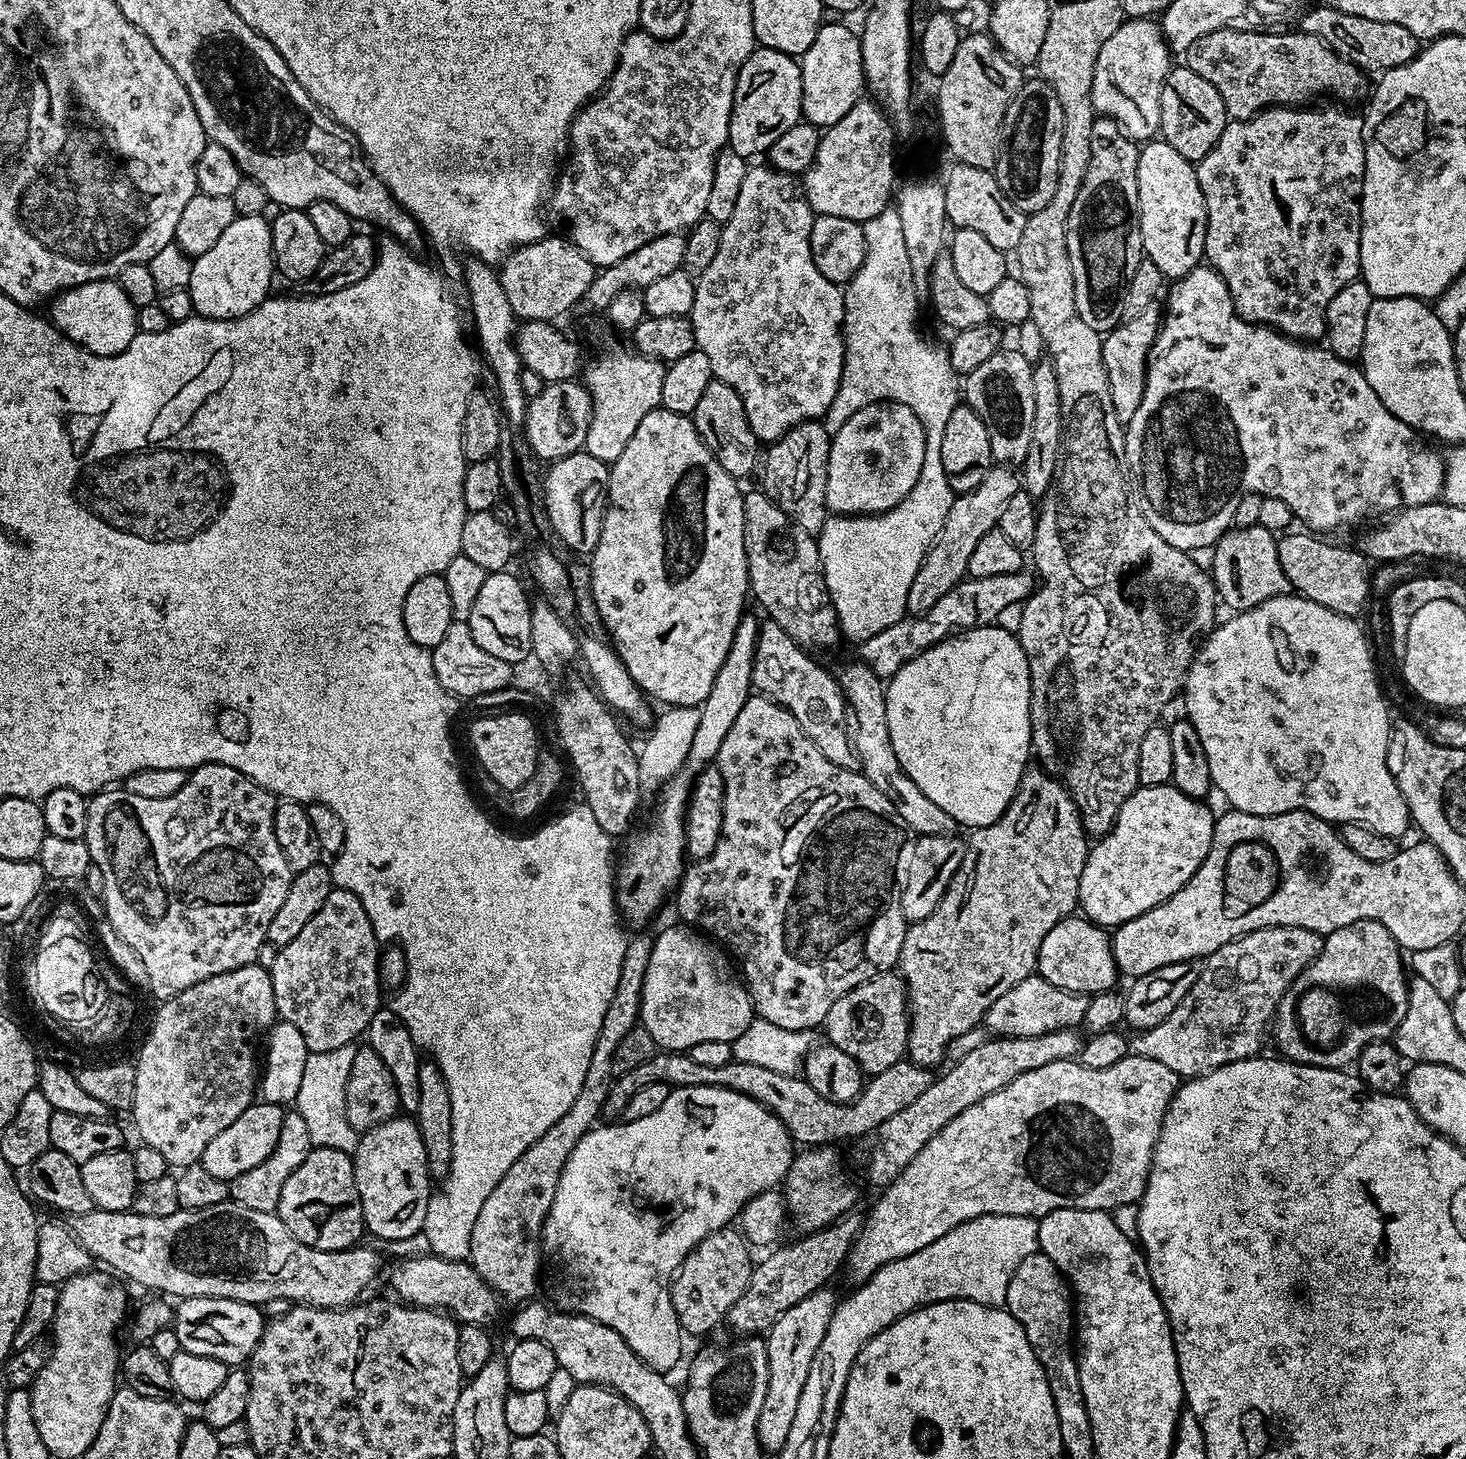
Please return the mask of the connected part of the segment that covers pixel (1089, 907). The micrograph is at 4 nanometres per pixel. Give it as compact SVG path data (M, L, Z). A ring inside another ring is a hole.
M1171 783L1137 788L1126 802L1122 802L1122 810L1118 810L1110 831L1089 847L1078 882L1079 911L1093 924L1112 930L1174 895L1198 870L1198 866L1202 866L1212 845L1214 815L1206 805L1193 796L1182 794L1182 790L1172 787Z

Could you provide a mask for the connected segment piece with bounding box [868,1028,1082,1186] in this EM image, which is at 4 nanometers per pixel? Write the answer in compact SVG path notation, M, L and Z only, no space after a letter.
M1063 1028L1037 1036L987 1038L961 1061L953 1063L949 1072L937 1075L926 1092L918 1095L910 1106L882 1122L874 1136L876 1145L868 1156L869 1182L887 1186L916 1157L918 1150L922 1150L922 1146L926 1146L926 1142L930 1142L930 1138L934 1138L934 1134L946 1126L946 1122L958 1118L966 1106L982 1102L984 1096L994 1094L994 1090L1002 1090L1002 1086L1026 1070L1079 1057L1081 1047L1082 1036L1075 1028Z

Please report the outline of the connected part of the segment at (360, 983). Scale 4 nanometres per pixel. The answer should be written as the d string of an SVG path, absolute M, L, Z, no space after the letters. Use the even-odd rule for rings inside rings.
M333 887L332 893L326 898L326 902L322 902L322 910L318 910L318 914L314 914L314 918L310 918L310 922L306 922L306 926L302 926L302 931L298 933L294 942L283 945L279 949L280 952L273 958L270 963L270 971L272 973L272 985L274 986L274 1002L276 1003L277 1017L283 1023L290 1026L298 1026L298 1030L302 1032L302 1038L306 1038L306 1046L309 1052L325 1052L326 1050L338 1050L338 1046L346 1046L361 1039L362 1033L367 1029L370 1018L374 1018L374 1014L382 1007L380 1000L380 948L376 935L374 934L374 926L370 922L370 918L366 914L366 906L354 894L350 894L350 890L345 888Z

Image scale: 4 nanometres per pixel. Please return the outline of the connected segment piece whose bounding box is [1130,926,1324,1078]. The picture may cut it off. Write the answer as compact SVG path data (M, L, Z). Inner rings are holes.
M1270 926L1262 930L1254 930L1250 934L1240 936L1237 940L1226 942L1226 946L1222 946L1218 950L1214 950L1214 954L1210 954L1203 961L1198 978L1194 982L1194 986L1190 986L1190 990L1186 994L1186 998L1182 998L1182 1002L1178 1002L1178 1006L1174 1006L1174 1010L1170 1014L1170 1018L1166 1018L1166 1022L1158 1022L1158 1026L1154 1026L1150 1030L1133 1035L1130 1040L1130 1048L1137 1056L1145 1056L1154 1062L1162 1062L1162 1066L1170 1066L1170 1070L1174 1070L1177 1076L1181 1078L1191 1078L1200 1076L1204 1072L1209 1072L1215 1068L1226 1066L1230 1062L1238 1062L1239 1060L1249 1060L1251 1056L1257 1055L1261 1051L1260 1043L1263 1042L1266 1029L1269 1027L1270 1021L1276 1015L1276 1007L1278 1002L1283 998L1284 992L1292 985L1296 975L1307 968L1311 960L1315 960L1320 955L1322 946L1324 945L1324 936L1314 930L1306 930L1298 926Z

